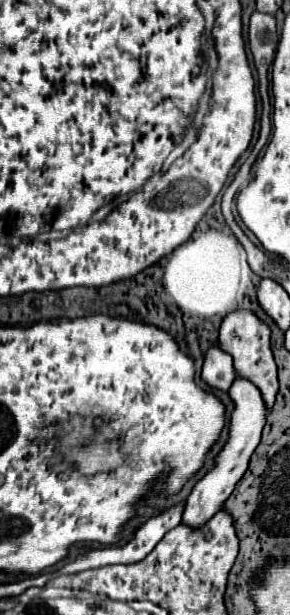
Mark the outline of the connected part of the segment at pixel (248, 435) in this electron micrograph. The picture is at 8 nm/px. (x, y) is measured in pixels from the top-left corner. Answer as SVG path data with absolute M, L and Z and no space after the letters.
M236 376L236 380L232 382L228 394L236 404L236 408L232 412L232 418L230 418L230 438L228 438L224 450L218 454L216 466L194 486L192 494L186 500L186 508L184 508L184 514L182 514L182 524L190 526L190 528L196 528L196 530L202 528L210 518L214 518L214 514L218 514L224 508L224 502L232 494L236 482L246 472L248 460L250 460L254 448L258 446L262 428L266 424L268 410L266 410L262 394L260 394L260 390L256 388L254 382L250 382L248 378Z

